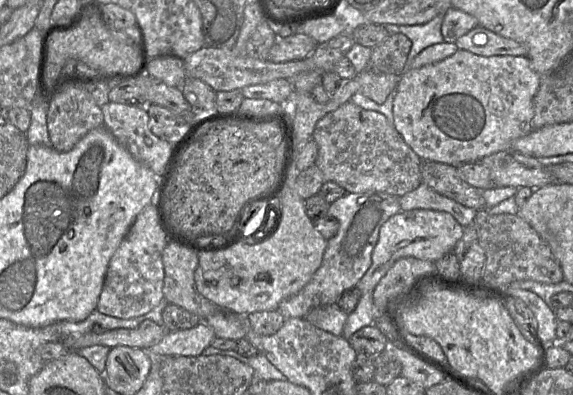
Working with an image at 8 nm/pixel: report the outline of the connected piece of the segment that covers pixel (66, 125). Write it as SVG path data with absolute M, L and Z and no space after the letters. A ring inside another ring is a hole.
M66 78L53 89L47 112L47 129L51 147L61 153L69 152L92 129L103 126L103 113L86 89L85 81Z

